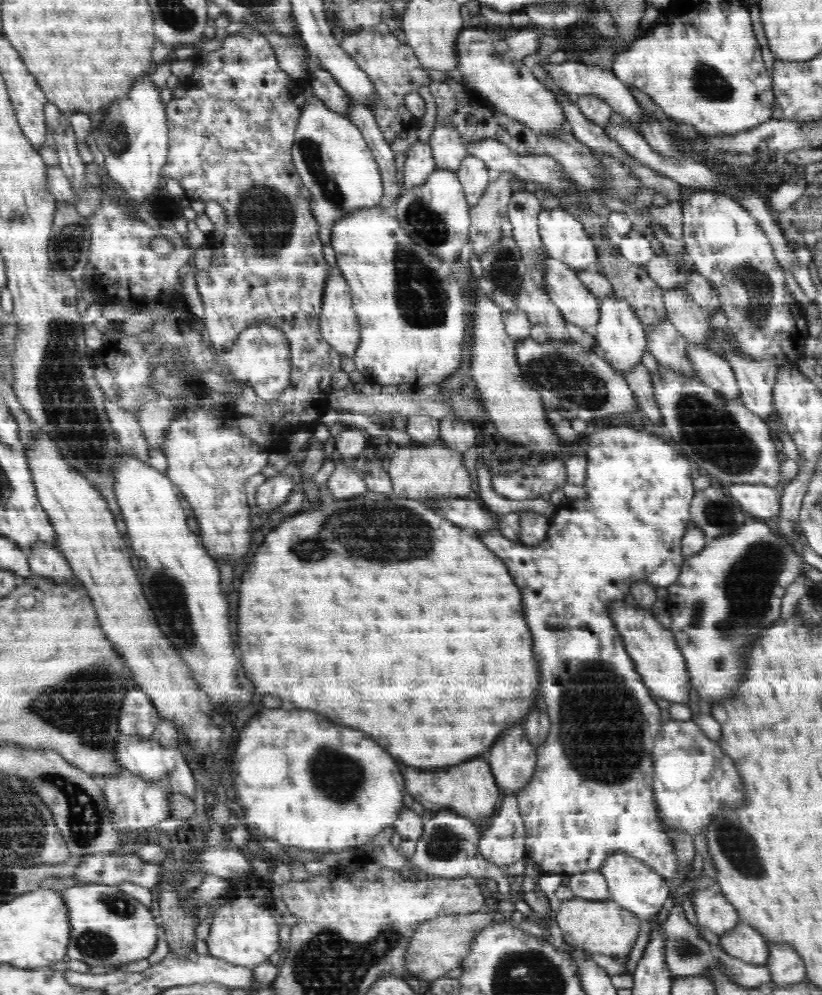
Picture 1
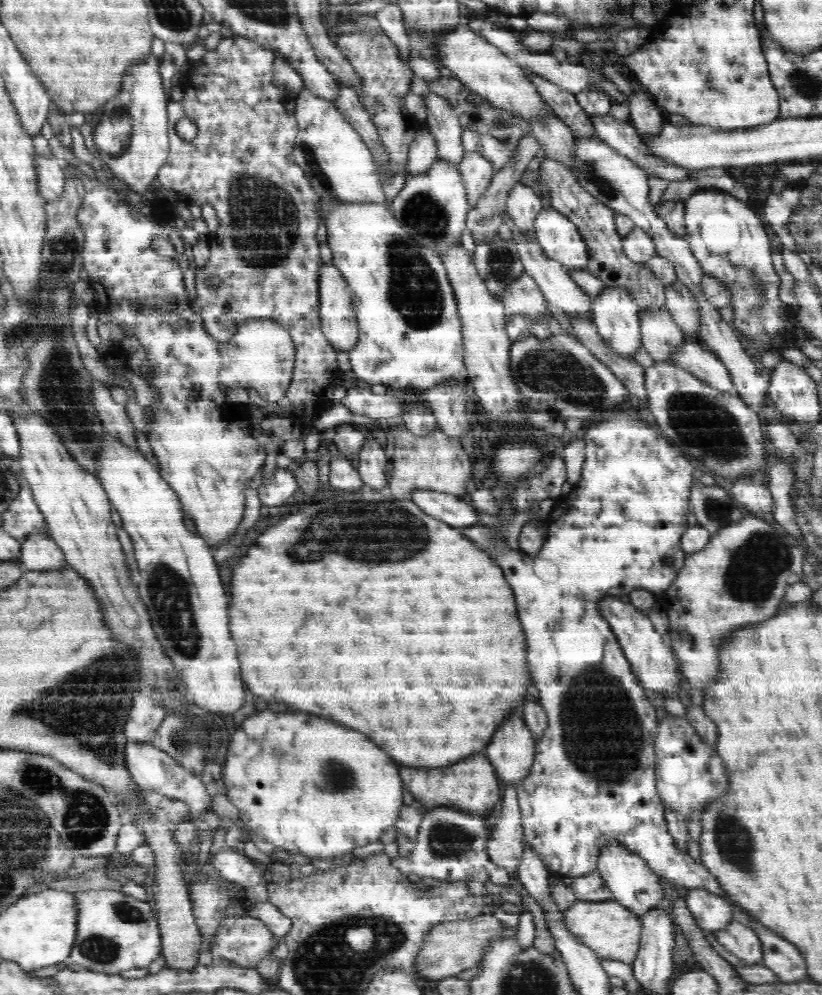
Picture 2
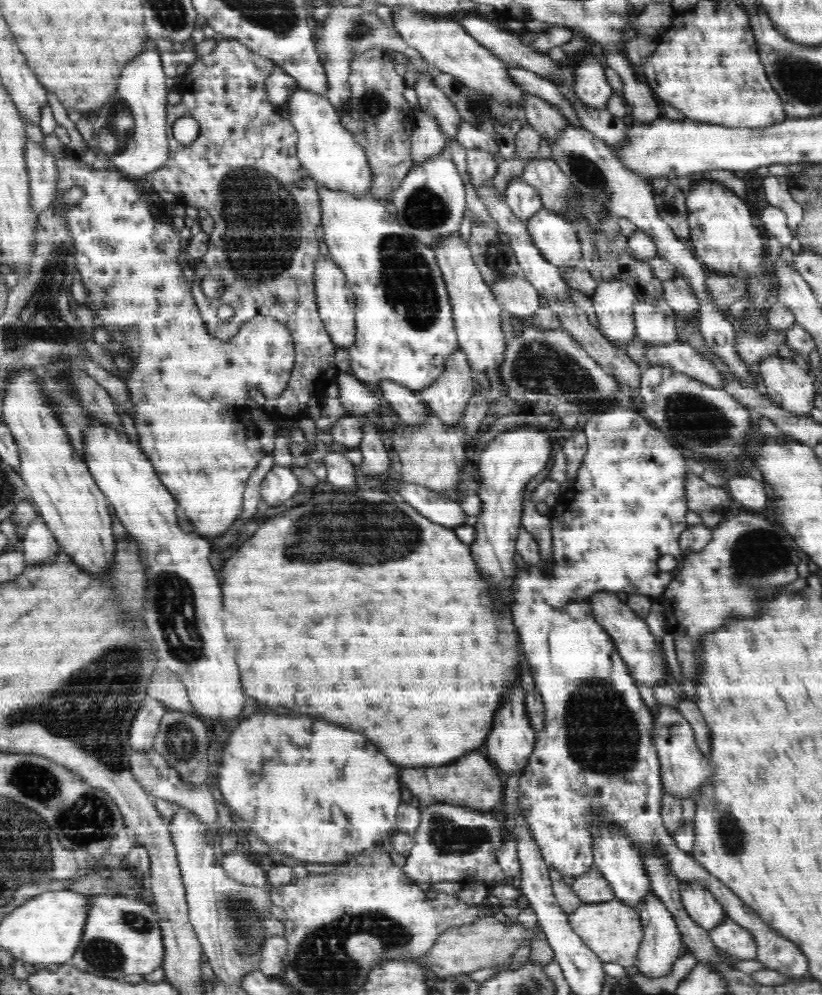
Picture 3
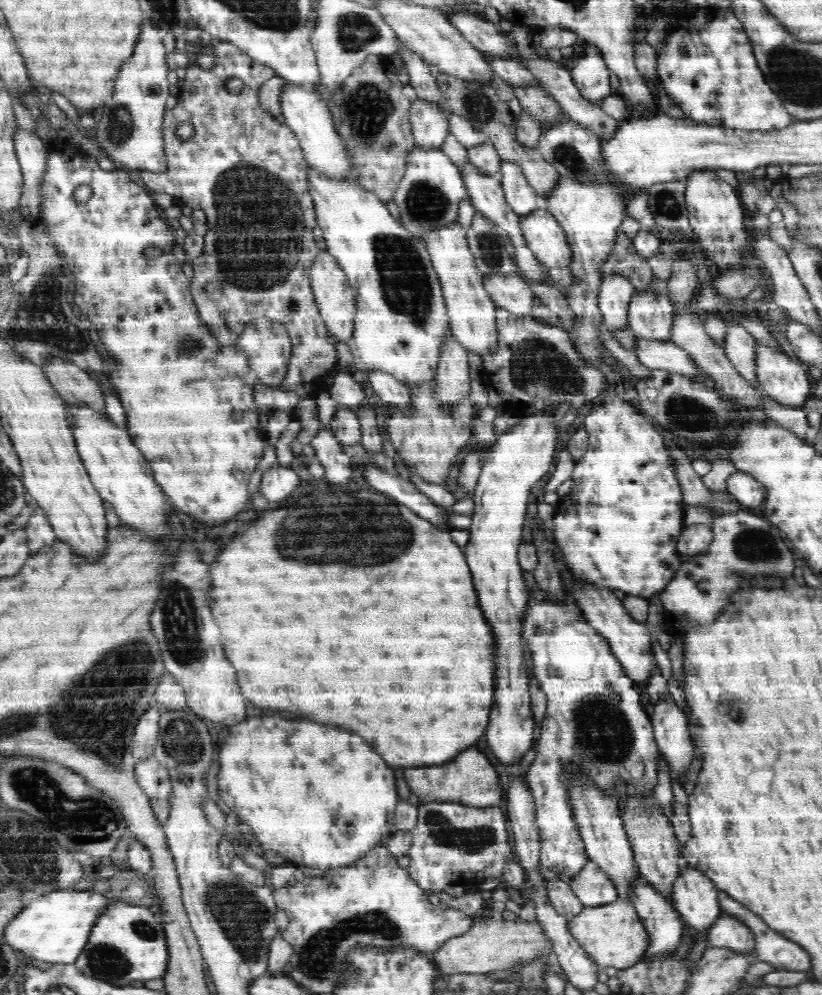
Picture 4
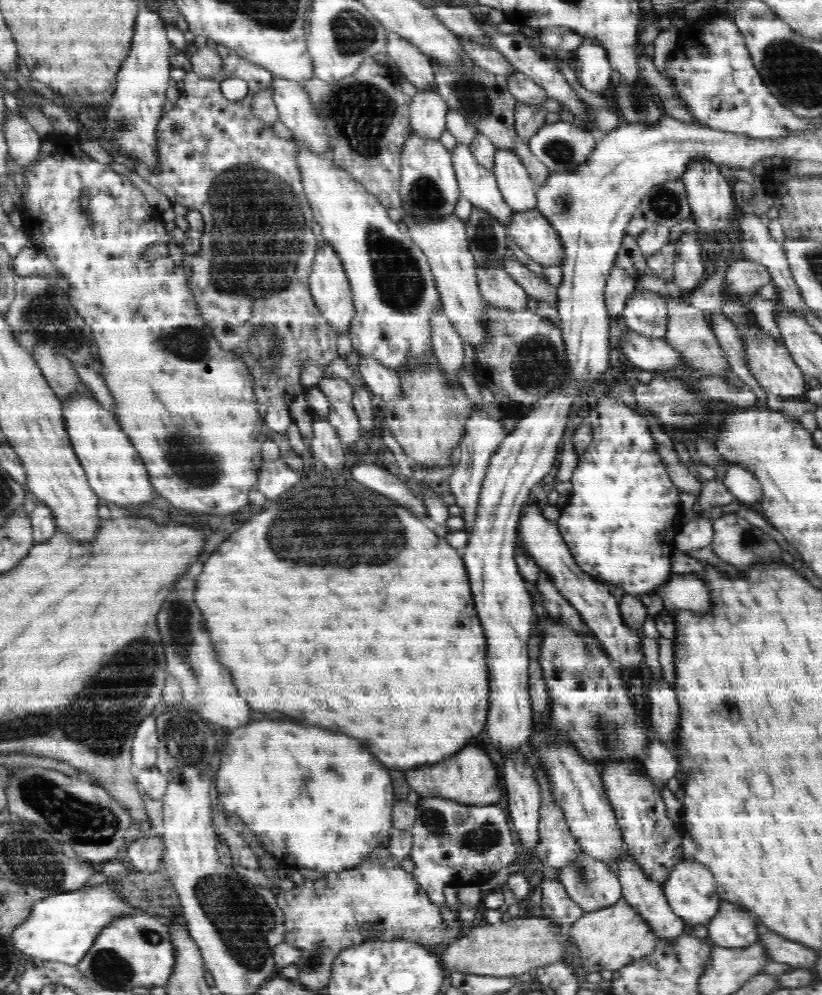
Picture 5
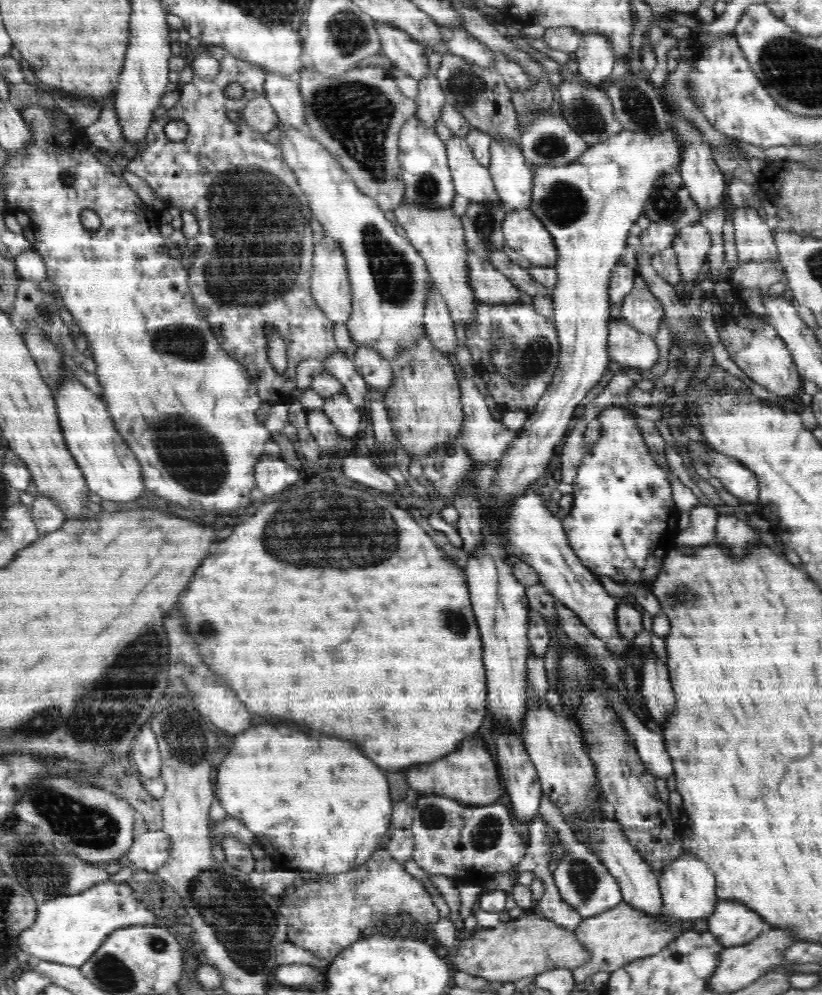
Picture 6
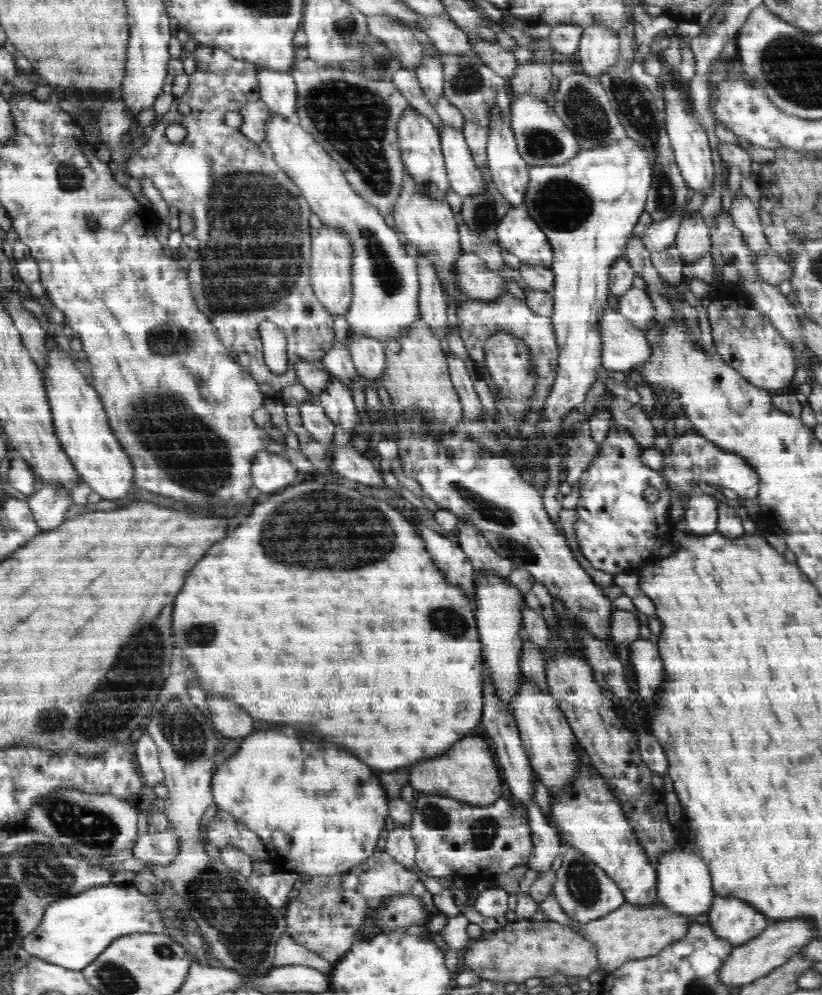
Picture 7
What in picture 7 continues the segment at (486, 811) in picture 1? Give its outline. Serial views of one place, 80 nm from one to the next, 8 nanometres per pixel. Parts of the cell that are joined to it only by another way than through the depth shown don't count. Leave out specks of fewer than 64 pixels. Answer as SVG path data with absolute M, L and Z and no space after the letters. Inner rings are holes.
M466 736L460 744L452 744L450 752L410 766L410 786L417 794L440 794L450 796L467 805L487 805L502 797L502 778L490 746L480 736Z

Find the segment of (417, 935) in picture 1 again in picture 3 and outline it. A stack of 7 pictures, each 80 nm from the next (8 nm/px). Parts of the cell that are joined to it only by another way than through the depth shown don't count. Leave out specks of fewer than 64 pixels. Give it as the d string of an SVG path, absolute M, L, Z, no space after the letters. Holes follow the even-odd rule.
M478 917L472 924L460 928L446 928L436 938L436 944L426 952L424 966L432 970L436 976L446 978L456 974L469 974L490 968L492 964L508 964L508 960L516 954L522 944L528 944L536 936L535 927L525 928L519 922L504 923L494 917Z

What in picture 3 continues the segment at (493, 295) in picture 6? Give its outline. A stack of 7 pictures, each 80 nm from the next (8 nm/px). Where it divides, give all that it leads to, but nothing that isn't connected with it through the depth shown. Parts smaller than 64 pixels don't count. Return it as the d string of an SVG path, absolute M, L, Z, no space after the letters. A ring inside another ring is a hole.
M522 274L501 278L489 287L503 310L511 316L530 317L541 307L540 294Z

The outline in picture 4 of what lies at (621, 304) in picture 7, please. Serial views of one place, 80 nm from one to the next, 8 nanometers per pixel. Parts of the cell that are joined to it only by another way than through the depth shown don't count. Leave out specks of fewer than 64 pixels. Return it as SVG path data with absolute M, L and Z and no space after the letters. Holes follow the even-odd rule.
M638 291L628 305L629 327L643 339L669 340L674 310L670 297L654 291Z

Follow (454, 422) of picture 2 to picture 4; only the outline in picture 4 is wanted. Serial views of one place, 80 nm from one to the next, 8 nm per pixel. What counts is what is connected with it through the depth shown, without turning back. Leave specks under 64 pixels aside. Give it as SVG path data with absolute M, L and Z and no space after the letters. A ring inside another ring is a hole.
M456 337L446 338L446 346L442 350L438 371L433 380L435 400L448 410L458 400L467 399L471 382L467 350L460 346Z

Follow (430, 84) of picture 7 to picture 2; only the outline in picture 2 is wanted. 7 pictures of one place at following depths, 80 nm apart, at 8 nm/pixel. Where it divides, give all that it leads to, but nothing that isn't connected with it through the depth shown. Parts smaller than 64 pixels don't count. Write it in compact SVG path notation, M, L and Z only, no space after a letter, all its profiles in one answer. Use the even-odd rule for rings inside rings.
M419 117L419 124L413 130L414 142L409 148L407 175L417 175L428 170L438 159L436 140L429 130L422 130L426 126L424 118Z

